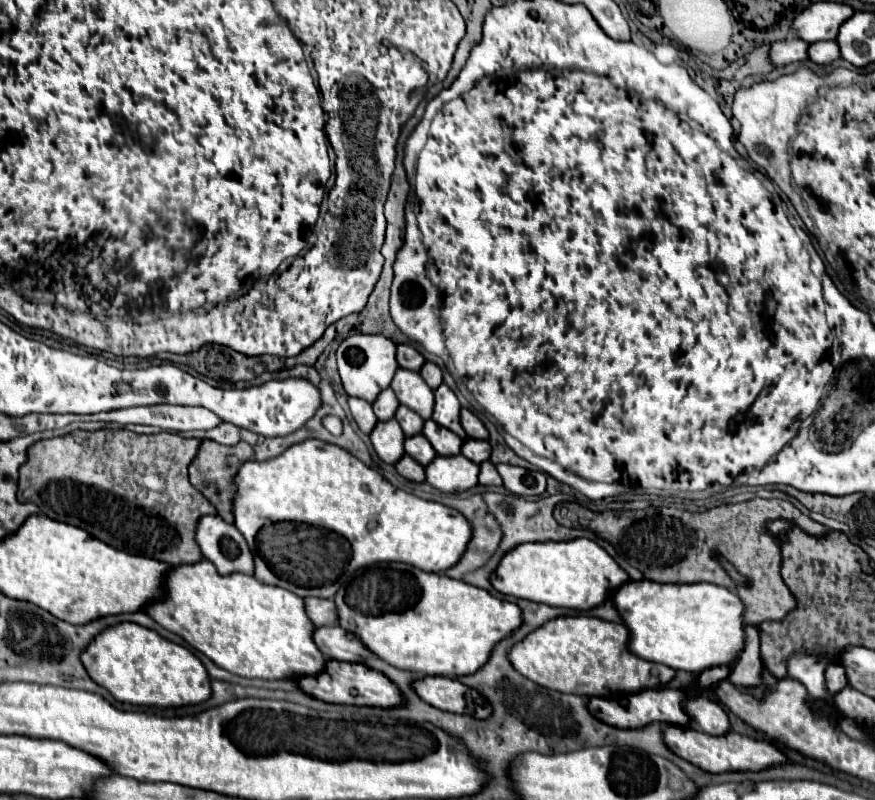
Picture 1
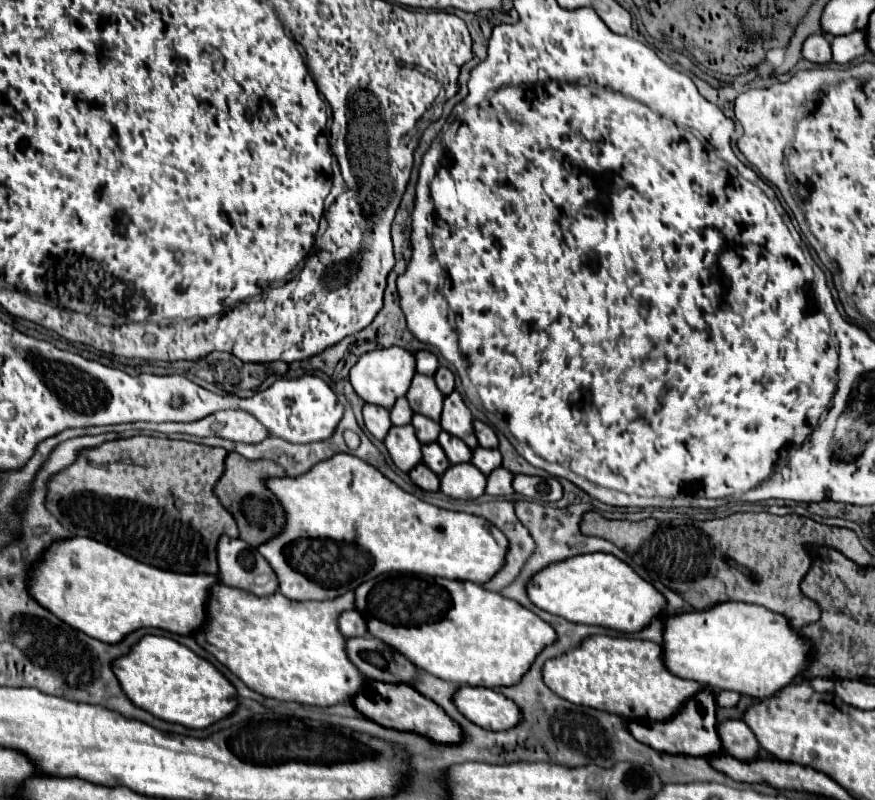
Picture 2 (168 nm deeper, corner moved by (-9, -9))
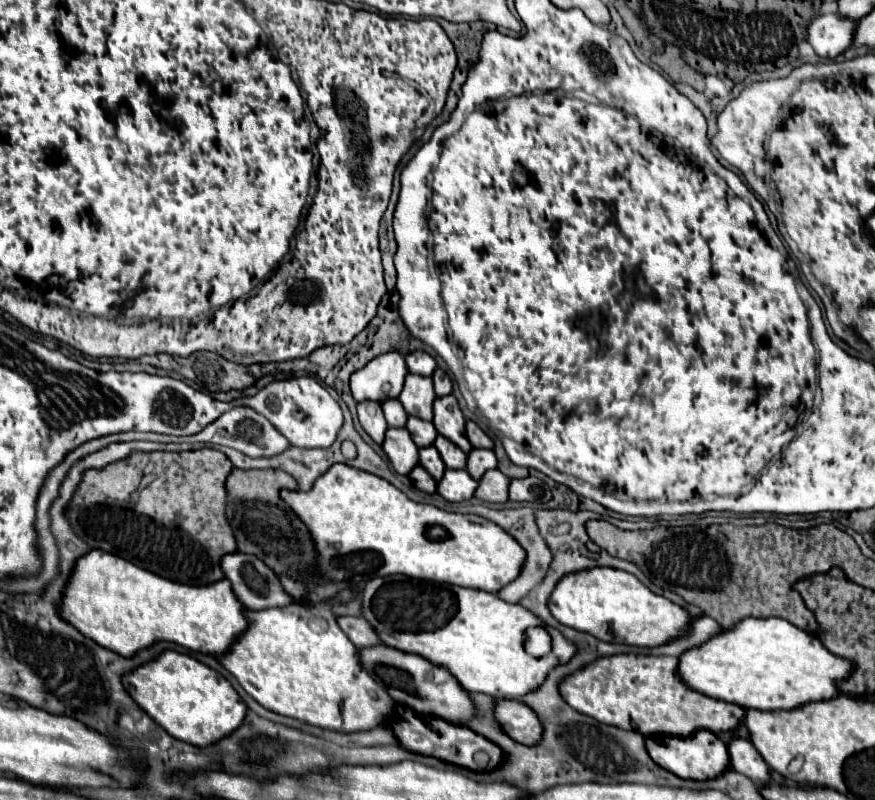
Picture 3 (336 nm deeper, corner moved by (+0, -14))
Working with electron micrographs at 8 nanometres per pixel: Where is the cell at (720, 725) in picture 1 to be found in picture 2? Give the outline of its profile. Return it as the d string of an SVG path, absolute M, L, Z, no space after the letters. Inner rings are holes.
M728 719L718 727L718 735L722 739L722 747L728 755L738 761L752 761L758 757L760 743L750 727L740 719Z

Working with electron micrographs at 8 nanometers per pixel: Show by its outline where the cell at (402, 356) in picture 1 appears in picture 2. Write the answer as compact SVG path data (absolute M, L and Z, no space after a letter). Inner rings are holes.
M418 351L416 355L416 371L422 375L434 375L438 369L438 357L430 351Z

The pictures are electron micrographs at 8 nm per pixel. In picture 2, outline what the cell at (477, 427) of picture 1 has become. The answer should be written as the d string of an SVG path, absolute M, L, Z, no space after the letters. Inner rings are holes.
M474 419L474 431L476 431L478 443L482 447L498 447L498 437L496 437L496 433L494 433L494 429L490 425L486 425L480 419Z

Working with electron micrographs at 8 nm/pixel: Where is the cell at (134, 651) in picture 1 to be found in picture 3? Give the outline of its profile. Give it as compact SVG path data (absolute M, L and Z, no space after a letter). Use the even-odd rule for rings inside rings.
M165 650L161 656L157 656L157 660L141 664L141 668L127 672L121 680L129 696L161 728L165 728L173 738L193 746L209 746L231 734L243 722L247 712L247 706L219 672L175 650Z

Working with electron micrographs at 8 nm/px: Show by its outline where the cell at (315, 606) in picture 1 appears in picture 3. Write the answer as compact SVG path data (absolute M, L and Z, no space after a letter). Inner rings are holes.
M339 616L339 628L345 632L345 636L357 646L373 646L379 642L375 628L369 626L369 622L363 616Z

